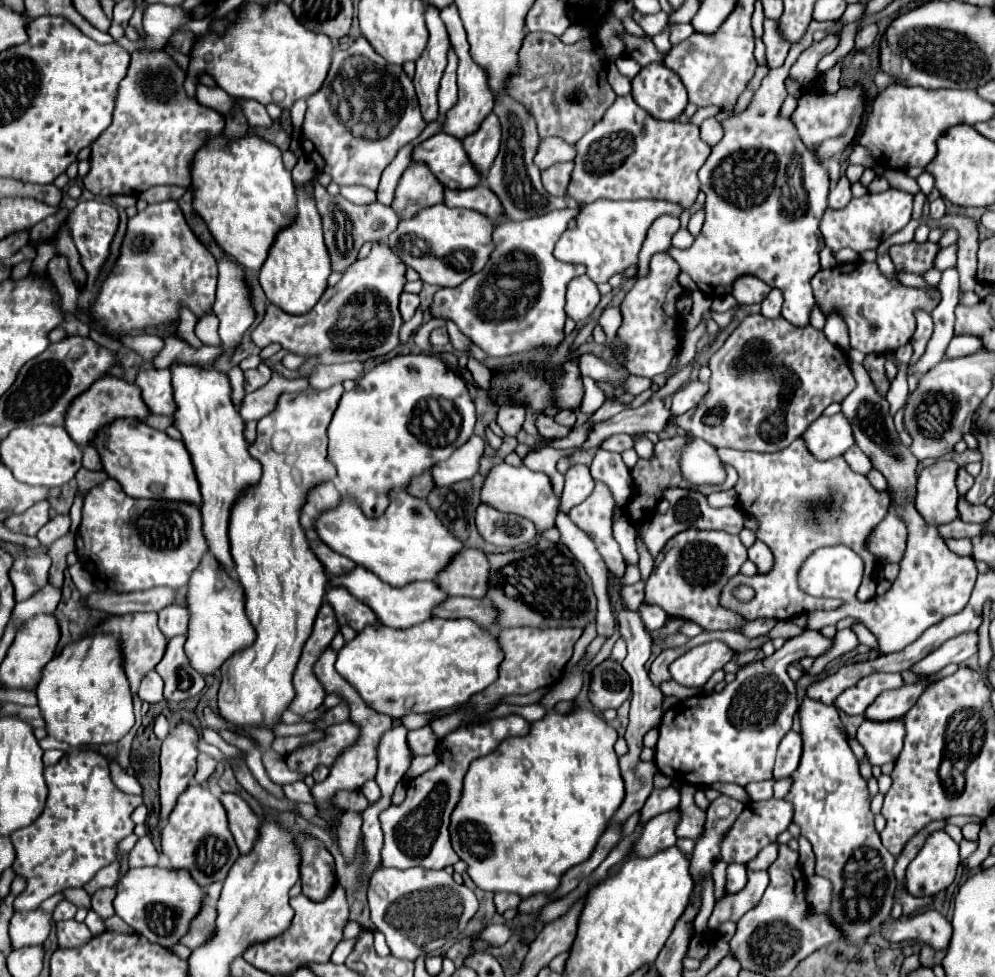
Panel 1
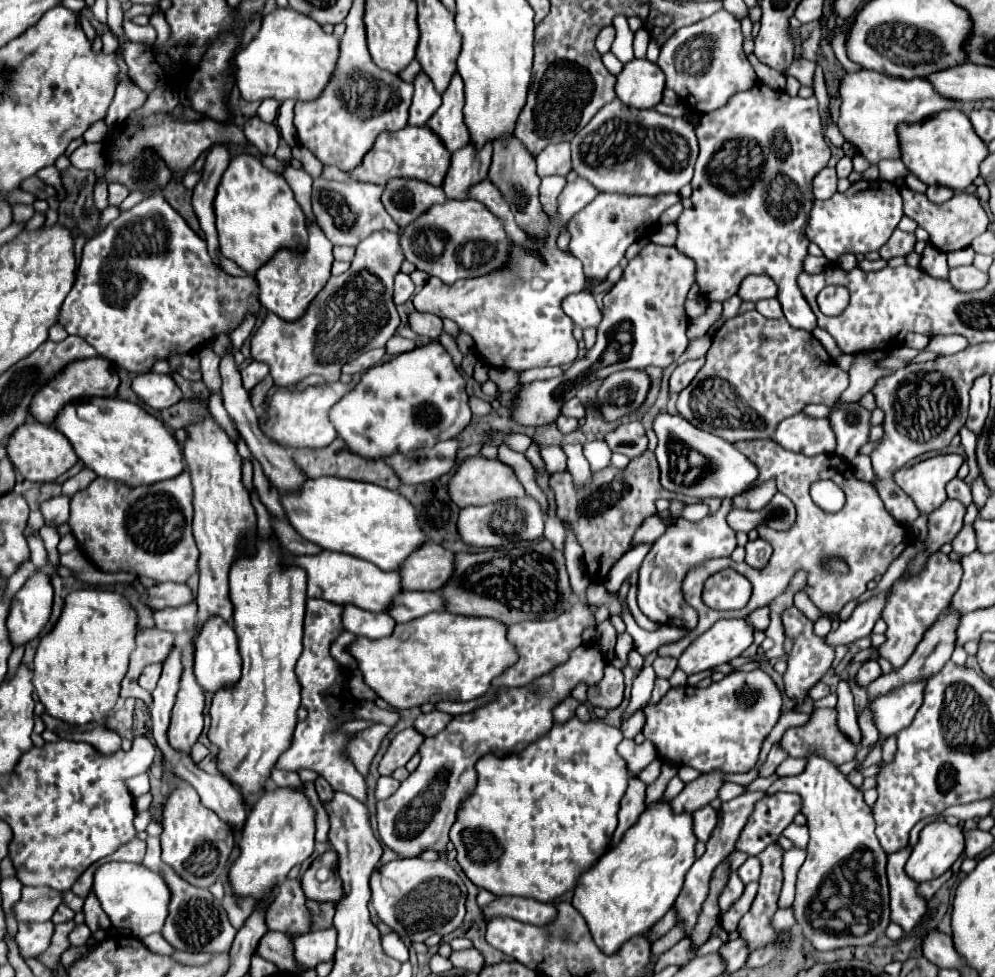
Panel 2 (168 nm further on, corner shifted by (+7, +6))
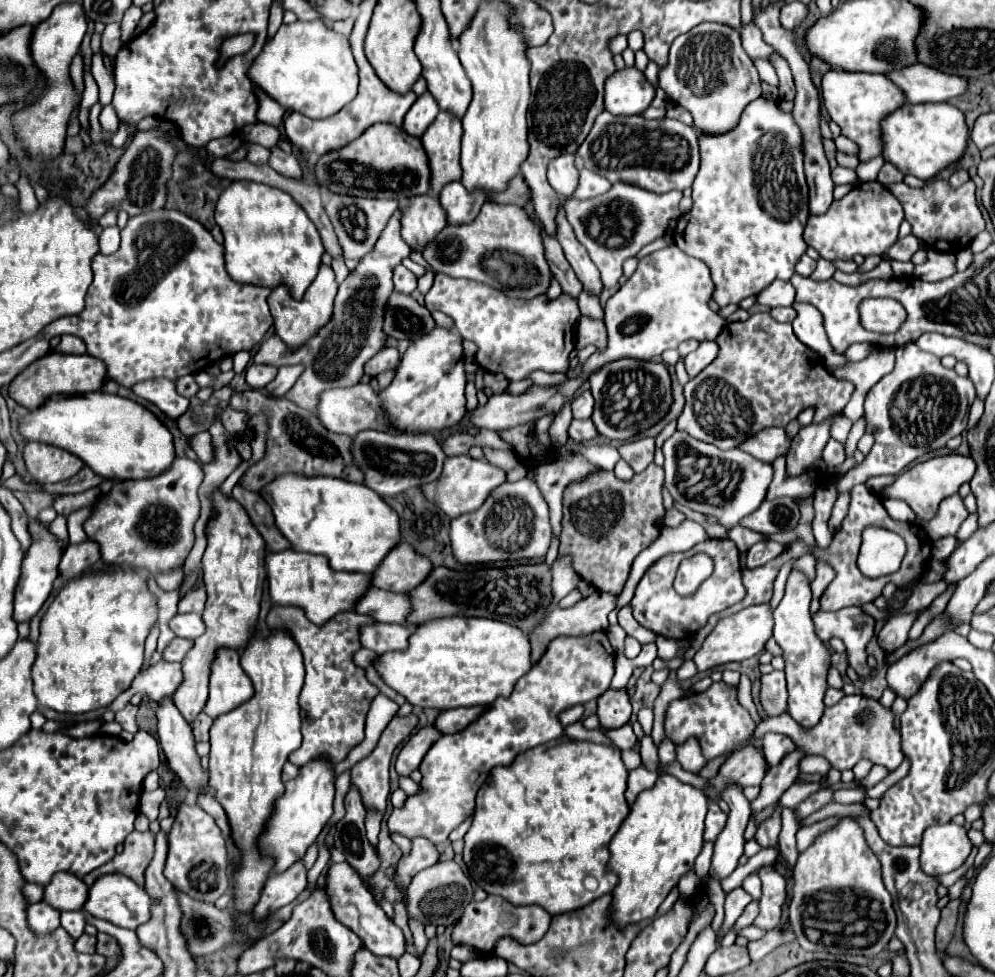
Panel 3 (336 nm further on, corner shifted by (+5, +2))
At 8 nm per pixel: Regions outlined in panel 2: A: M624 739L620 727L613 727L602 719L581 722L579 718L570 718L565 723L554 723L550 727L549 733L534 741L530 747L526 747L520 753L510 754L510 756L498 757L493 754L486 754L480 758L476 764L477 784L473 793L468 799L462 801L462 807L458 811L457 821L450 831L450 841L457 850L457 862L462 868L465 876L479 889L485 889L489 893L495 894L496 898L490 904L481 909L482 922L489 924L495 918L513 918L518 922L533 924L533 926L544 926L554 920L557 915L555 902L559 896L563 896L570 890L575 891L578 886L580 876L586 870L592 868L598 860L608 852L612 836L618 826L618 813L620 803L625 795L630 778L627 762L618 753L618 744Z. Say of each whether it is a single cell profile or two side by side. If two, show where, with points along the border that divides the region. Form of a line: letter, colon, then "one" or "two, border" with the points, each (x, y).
A: two, border (496, 897), (498, 895), (524, 896), (554, 903)

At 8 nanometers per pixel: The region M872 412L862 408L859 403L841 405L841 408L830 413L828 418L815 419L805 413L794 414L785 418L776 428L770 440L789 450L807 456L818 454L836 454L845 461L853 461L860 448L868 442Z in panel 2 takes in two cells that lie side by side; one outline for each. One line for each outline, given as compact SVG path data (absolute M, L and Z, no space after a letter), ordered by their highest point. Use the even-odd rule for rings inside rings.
M859 403L841 405L828 415L836 438L835 453L845 461L853 461L860 448L868 442L872 412Z
M805 413L783 419L770 440L785 450L807 456L834 454L836 447L836 438L829 419L815 419Z

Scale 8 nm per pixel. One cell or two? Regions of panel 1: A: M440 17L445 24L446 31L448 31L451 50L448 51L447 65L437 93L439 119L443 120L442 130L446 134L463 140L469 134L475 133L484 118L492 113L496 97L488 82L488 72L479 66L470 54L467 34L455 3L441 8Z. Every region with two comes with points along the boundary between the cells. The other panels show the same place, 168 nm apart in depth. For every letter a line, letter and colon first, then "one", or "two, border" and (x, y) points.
A: two, border (452, 48), (457, 58), (457, 98), (456, 103), (444, 115), (443, 120)

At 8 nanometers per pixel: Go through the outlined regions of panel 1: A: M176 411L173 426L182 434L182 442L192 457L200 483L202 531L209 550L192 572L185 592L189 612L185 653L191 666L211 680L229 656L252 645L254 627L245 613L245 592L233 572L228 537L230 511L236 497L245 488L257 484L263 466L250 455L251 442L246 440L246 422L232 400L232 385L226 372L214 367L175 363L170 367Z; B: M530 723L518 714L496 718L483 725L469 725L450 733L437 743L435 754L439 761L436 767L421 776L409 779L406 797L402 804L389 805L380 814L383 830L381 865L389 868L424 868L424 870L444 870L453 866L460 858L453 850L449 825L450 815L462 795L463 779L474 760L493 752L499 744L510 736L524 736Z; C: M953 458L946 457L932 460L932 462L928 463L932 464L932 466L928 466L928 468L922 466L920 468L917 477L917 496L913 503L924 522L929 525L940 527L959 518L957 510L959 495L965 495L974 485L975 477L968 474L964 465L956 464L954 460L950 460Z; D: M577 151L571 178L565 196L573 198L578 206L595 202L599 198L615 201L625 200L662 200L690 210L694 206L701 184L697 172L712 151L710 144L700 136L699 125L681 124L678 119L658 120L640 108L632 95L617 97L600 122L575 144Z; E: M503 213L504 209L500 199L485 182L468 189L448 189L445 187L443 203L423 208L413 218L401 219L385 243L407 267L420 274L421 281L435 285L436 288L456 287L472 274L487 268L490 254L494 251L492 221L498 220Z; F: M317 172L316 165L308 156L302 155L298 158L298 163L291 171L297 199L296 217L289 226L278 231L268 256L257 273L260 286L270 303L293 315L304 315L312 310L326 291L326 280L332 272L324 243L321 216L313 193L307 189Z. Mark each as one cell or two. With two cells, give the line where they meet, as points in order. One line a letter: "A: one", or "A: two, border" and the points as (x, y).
A: two, border (209, 549), (217, 560), (228, 571), (232, 572)
B: one
C: two, border (961, 465), (956, 470), (954, 481), (959, 494)
D: one
E: two, border (443, 203), (450, 206), (475, 209), (491, 221)
F: one

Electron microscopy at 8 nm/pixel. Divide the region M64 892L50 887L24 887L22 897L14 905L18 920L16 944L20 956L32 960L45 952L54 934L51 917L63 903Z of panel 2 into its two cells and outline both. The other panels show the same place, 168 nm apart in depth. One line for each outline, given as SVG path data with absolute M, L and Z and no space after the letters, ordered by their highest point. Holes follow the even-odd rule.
M24 887L22 897L14 905L14 917L18 923L44 923L51 920L58 906L63 903L64 892L50 887Z
M51 920L44 923L18 923L16 944L19 946L20 956L25 960L32 960L45 952L54 934Z

